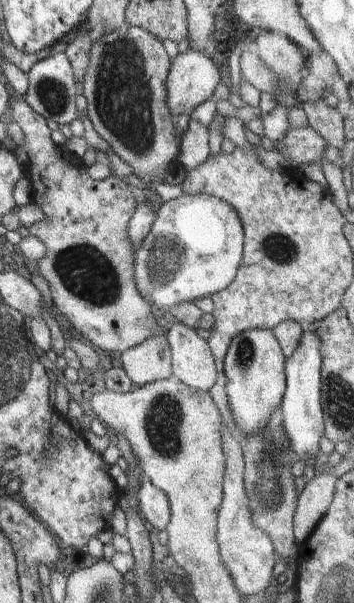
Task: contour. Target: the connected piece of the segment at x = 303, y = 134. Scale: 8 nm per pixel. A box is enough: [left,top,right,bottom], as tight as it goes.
[275,125,326,166]

